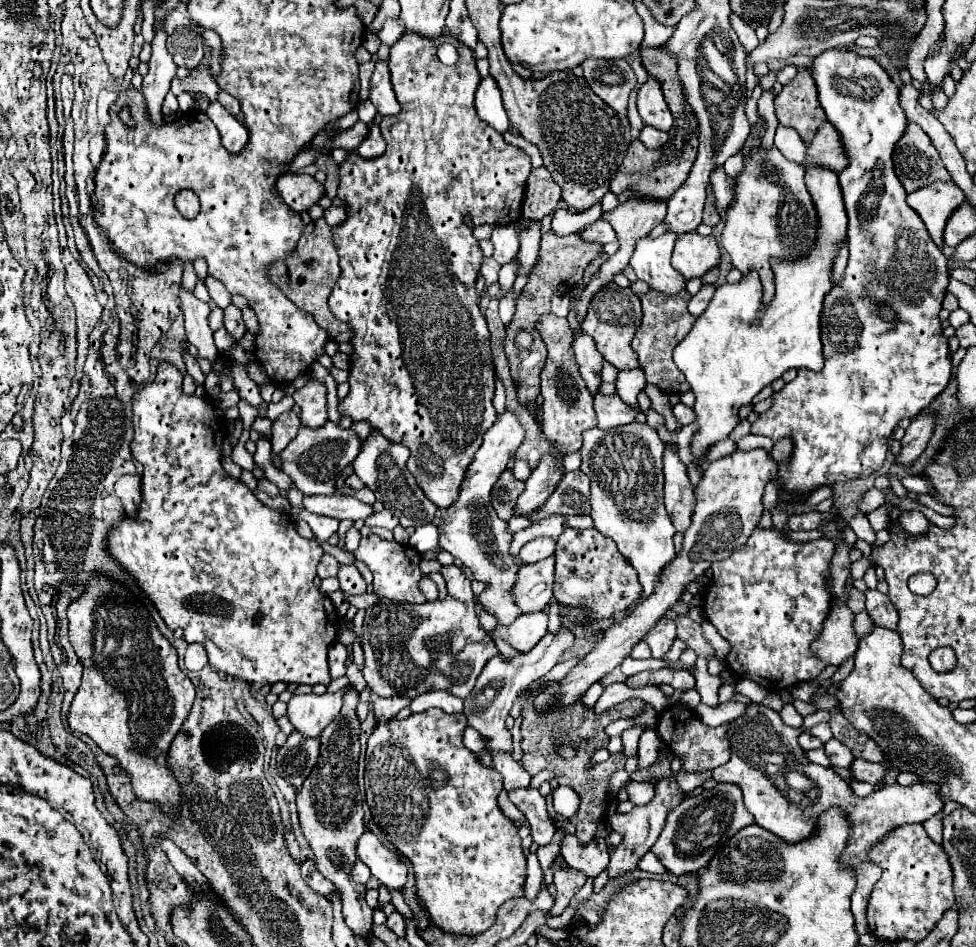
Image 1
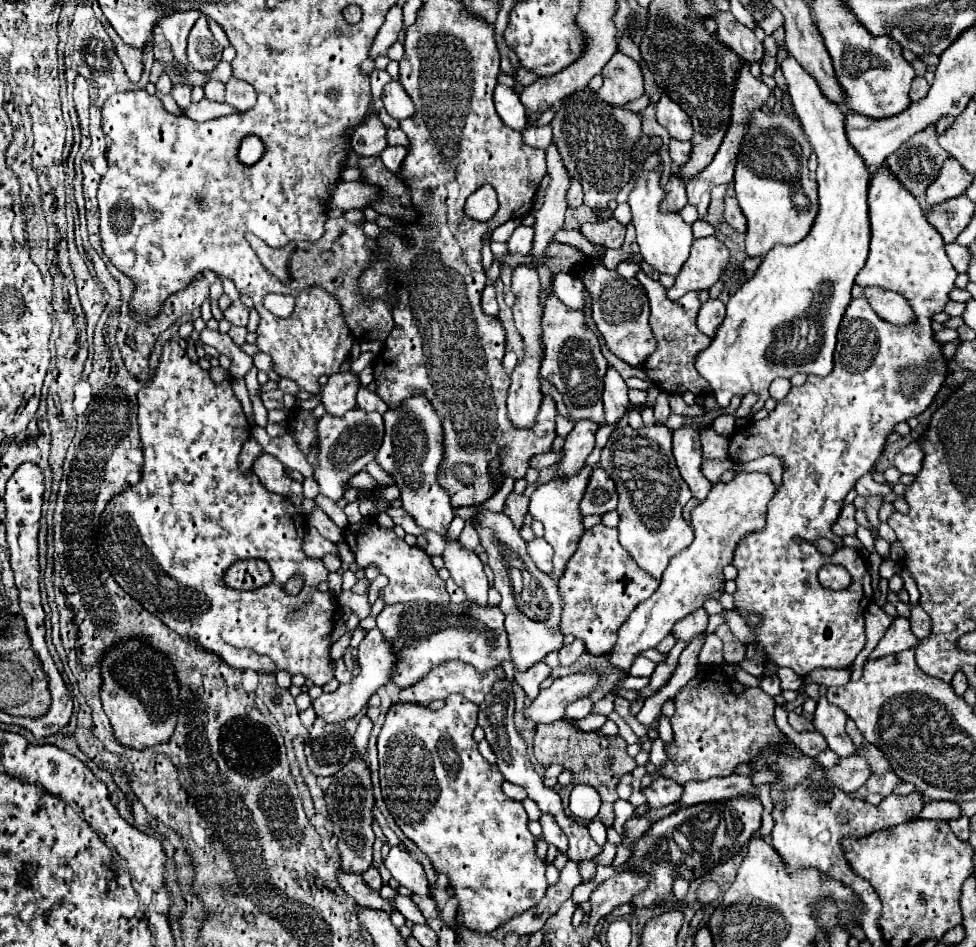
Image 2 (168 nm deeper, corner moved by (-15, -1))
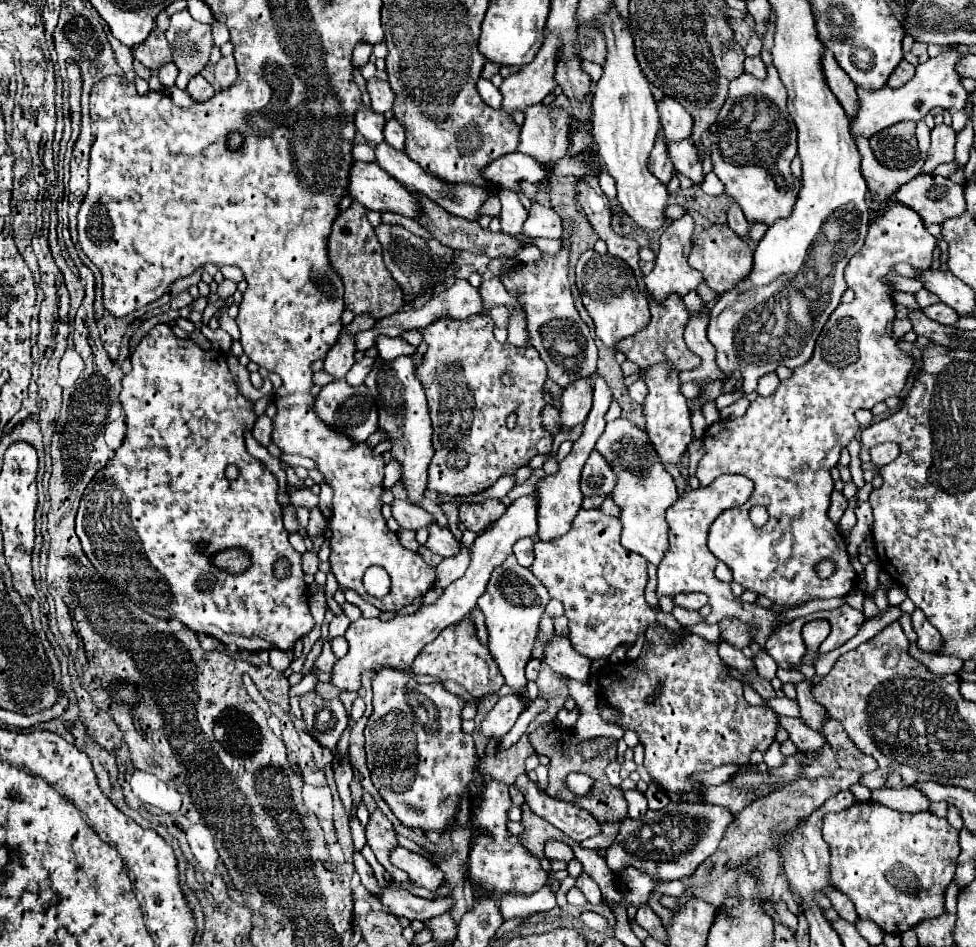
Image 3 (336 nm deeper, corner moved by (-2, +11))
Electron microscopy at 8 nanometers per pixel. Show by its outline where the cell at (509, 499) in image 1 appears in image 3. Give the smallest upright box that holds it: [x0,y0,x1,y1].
[459,500,507,534]

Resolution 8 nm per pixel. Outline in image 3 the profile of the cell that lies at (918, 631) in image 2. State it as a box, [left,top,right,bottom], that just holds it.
[911,610,943,654]

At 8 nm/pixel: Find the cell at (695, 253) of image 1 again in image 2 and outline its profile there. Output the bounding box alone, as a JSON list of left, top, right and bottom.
[668,238,730,300]

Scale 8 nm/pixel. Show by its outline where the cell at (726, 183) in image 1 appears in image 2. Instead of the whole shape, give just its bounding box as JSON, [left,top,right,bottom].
[724,196,746,232]

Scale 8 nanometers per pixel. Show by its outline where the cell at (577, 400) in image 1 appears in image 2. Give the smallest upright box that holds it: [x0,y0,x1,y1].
[540,296,608,426]

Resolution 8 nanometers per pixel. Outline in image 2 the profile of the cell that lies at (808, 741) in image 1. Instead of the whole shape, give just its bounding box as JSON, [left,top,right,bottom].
[788,712,816,732]

